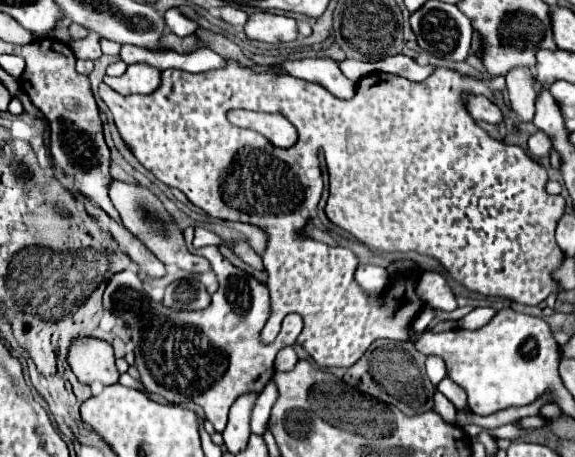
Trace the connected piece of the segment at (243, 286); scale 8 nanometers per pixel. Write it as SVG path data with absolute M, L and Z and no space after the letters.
M185 229L183 231L185 237L185 245L191 253L195 255L203 255L215 269L215 275L219 279L219 289L215 291L211 305L199 313L179 313L173 309L167 309L163 303L151 303L141 289L141 281L135 281L135 273L133 271L119 271L115 273L107 287L105 287L105 307L115 311L125 323L131 323L133 327L133 343L135 343L135 357L137 357L137 369L141 373L143 379L143 387L147 387L147 391L153 393L161 393L163 397L167 397L169 401L177 401L177 403L195 403L205 411L207 421L213 423L213 427L217 429L217 433L223 433L225 425L227 425L227 413L231 403L249 391L257 391L261 393L261 389L265 387L265 383L269 381L269 377L273 375L273 361L275 361L277 351L293 345L303 329L303 321L299 315L289 313L285 317L283 329L277 335L277 339L269 345L261 345L259 343L259 333L263 329L270 316L270 296L269 289L265 283L257 281L255 277L243 273L241 269L237 269L235 265L231 265L221 253L219 247L201 247L195 249L191 245L193 241L193 229Z

